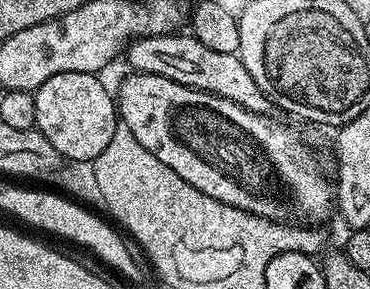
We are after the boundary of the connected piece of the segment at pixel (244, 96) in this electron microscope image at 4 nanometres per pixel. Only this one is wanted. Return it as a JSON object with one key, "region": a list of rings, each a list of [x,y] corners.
{"region":[[[172,33],[170,35],[150,35],[144,39],[132,39],[126,52],[125,60],[130,70],[144,75],[169,77],[181,85],[193,88],[194,91],[207,91],[222,99],[241,105],[254,115],[267,115],[272,110],[272,103],[261,93],[257,81],[249,77],[249,69],[239,60],[238,55],[216,53],[206,45],[201,45],[190,33]]]}

